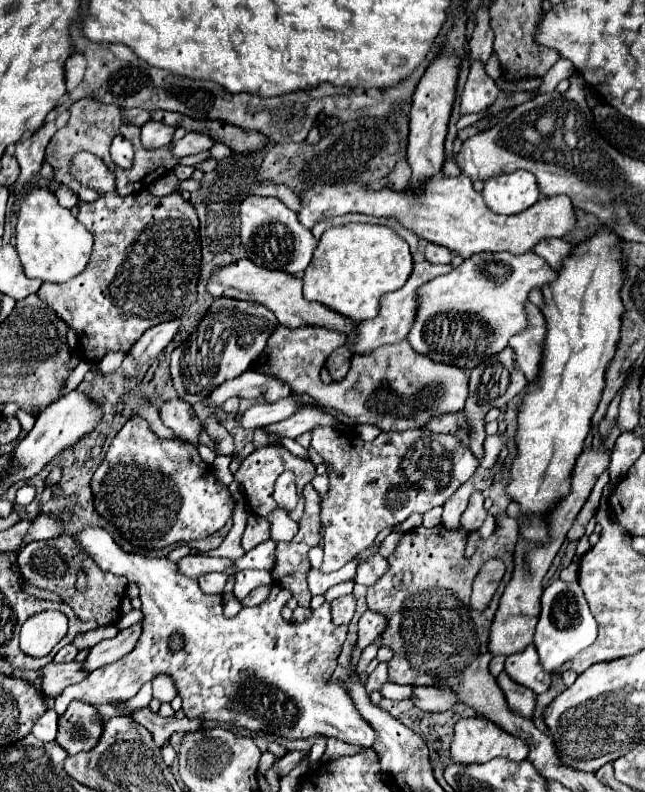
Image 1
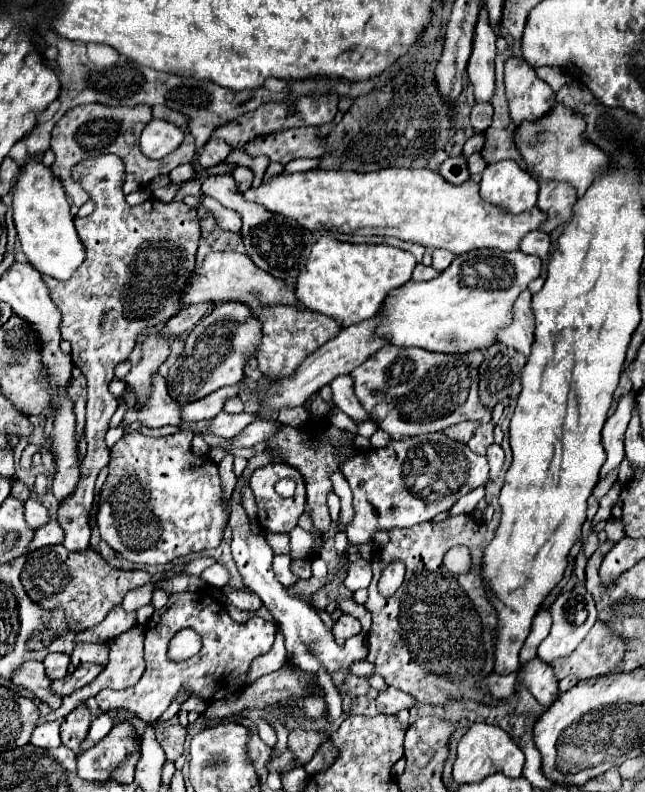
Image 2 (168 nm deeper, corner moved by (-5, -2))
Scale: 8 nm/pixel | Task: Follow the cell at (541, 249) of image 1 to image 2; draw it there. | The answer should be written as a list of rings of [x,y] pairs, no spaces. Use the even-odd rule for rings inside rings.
[[[530,231],[522,243],[520,243],[520,251],[528,253],[528,255],[536,255],[540,259],[548,259],[550,257],[550,235],[546,235],[544,231]]]

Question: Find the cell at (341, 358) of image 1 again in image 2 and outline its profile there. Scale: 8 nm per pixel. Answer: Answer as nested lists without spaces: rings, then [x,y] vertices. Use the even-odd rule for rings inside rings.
[[[340,375],[340,377],[336,377],[336,379],[330,383],[330,387],[332,387],[334,403],[336,403],[338,409],[342,409],[350,419],[354,419],[354,421],[366,421],[366,419],[370,419],[370,415],[362,409],[362,405],[358,403],[358,399],[356,399],[356,395],[354,395],[350,375]]]

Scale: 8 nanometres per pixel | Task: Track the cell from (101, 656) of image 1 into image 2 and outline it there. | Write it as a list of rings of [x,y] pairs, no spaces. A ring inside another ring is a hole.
[[[94,663],[80,665],[80,667],[76,667],[68,677],[64,677],[62,681],[54,681],[54,683],[52,683],[52,691],[60,693],[62,697],[64,697],[64,695],[70,695],[72,691],[88,685],[102,669],[104,669],[104,665],[94,665]]]

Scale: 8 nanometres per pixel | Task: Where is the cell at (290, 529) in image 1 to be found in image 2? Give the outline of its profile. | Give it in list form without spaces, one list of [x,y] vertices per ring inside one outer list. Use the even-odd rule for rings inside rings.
[[[294,527],[288,535],[290,535],[290,557],[292,559],[306,559],[306,557],[314,557],[320,553],[322,541],[314,539],[308,531]]]

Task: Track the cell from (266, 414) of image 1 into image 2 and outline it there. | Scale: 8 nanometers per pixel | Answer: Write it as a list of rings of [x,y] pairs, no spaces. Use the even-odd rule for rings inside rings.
[[[218,413],[212,421],[208,431],[212,431],[218,437],[226,437],[232,439],[238,433],[242,433],[242,429],[246,429],[246,425],[250,425],[250,421],[260,419],[260,413],[240,413],[240,415],[230,415],[230,413]]]

